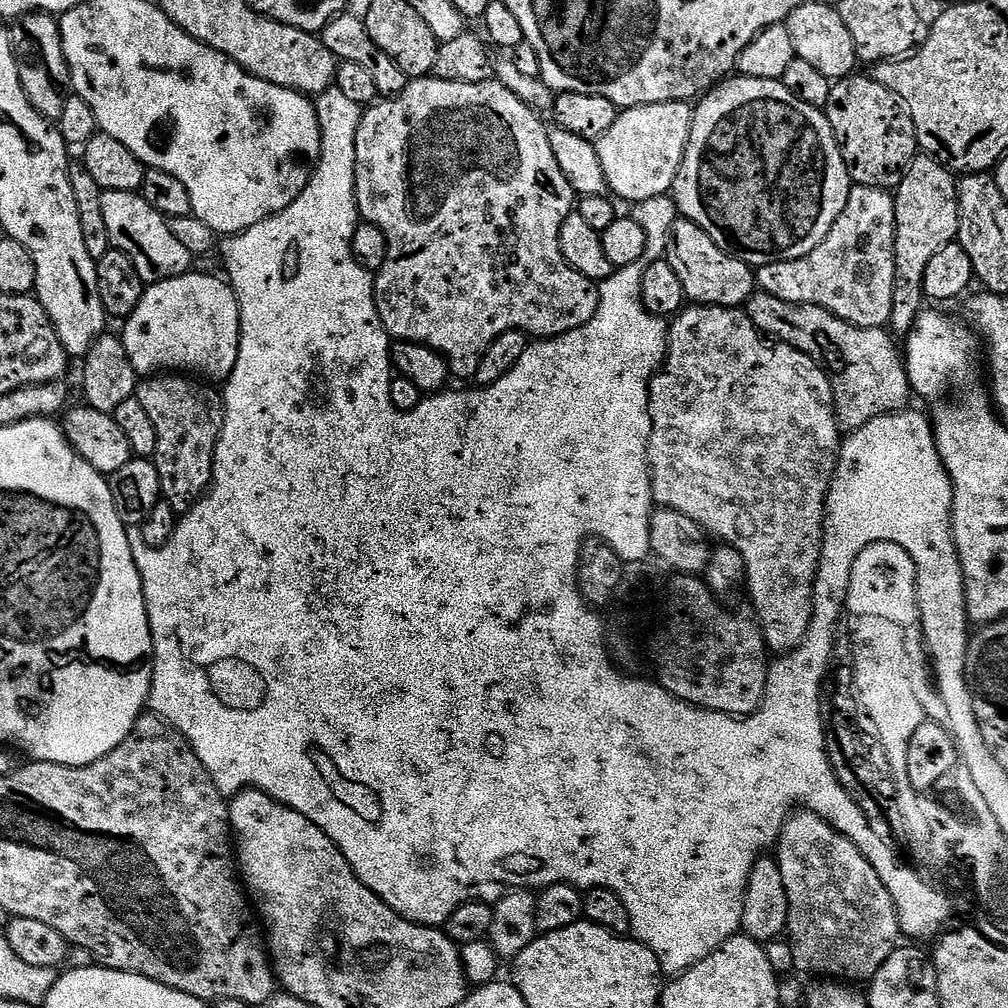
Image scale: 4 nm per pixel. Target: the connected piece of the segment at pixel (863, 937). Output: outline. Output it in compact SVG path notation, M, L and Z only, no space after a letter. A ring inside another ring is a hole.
M797 811L789 815L778 841L780 873L786 877L788 898L794 911L790 916L791 931L800 932L800 941L792 952L792 960L804 972L841 982L871 981L877 970L896 951L902 940L894 902L882 886L882 878L867 858L839 832L815 812Z

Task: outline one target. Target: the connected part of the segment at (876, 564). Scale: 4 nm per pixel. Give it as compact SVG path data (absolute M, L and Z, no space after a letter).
M878 542L866 546L866 550L862 550L851 565L852 577L846 584L846 600L852 603L851 611L884 616L889 620L918 626L920 612L916 605L916 582L915 579L909 578L911 568L910 554L906 554L906 550L902 550L902 546L894 542Z

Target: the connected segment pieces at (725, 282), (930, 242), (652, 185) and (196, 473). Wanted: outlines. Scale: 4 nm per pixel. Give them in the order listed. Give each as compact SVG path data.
M683 218L670 228L666 259L674 266L674 274L682 281L684 295L693 305L713 308L740 308L747 305L757 287L753 269L746 262L734 258L699 228L691 218Z
M917 155L908 167L907 172L899 177L900 189L895 189L896 201L896 289L892 303L892 319L890 328L893 333L907 334L916 324L916 319L926 304L924 295L924 275L926 266L930 266L930 258L942 250L942 246L953 243L960 234L960 198L958 195L958 180L941 161L927 155Z
M682 100L623 109L617 115L614 126L595 141L607 191L613 197L621 196L636 204L666 195L680 167L681 172L685 167L684 155L688 152L688 144L690 152L693 119L693 105Z
M160 374L145 380L137 387L135 399L154 422L154 463L160 475L160 490L163 499L183 514L207 493L212 483L212 455L224 426L224 401L221 393L212 389L215 387L184 374Z

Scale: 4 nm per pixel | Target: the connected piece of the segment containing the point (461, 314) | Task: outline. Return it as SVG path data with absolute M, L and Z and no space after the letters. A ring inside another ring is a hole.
M416 78L404 89L401 87L391 98L381 99L379 102L371 105L367 109L365 116L359 117L356 129L356 206L359 215L363 217L367 223L378 226L384 231L384 237L388 240L388 257L386 262L380 268L379 272L375 273L374 283L376 285L376 305L378 306L378 314L382 318L385 330L388 331L389 337L396 342L407 342L410 344L427 344L428 347L440 353L441 356L447 358L449 361L455 362L459 356L473 356L479 358L483 356L492 343L494 343L499 336L507 332L523 332L532 338L551 338L554 336L561 336L570 330L578 330L583 324L589 324L594 318L595 311L599 306L599 290L597 281L586 278L578 270L574 270L566 262L566 258L560 249L560 231L566 222L568 216L573 215L574 205L578 200L578 193L576 193L570 186L570 182L566 178L566 174L562 174L562 170L558 166L558 158L554 158L554 150L550 146L550 138L548 137L548 128L539 120L537 109L526 106L519 98L517 98L508 88L507 84L501 82L499 79L489 78L471 84L470 82L450 82L449 80L438 80L435 78Z

